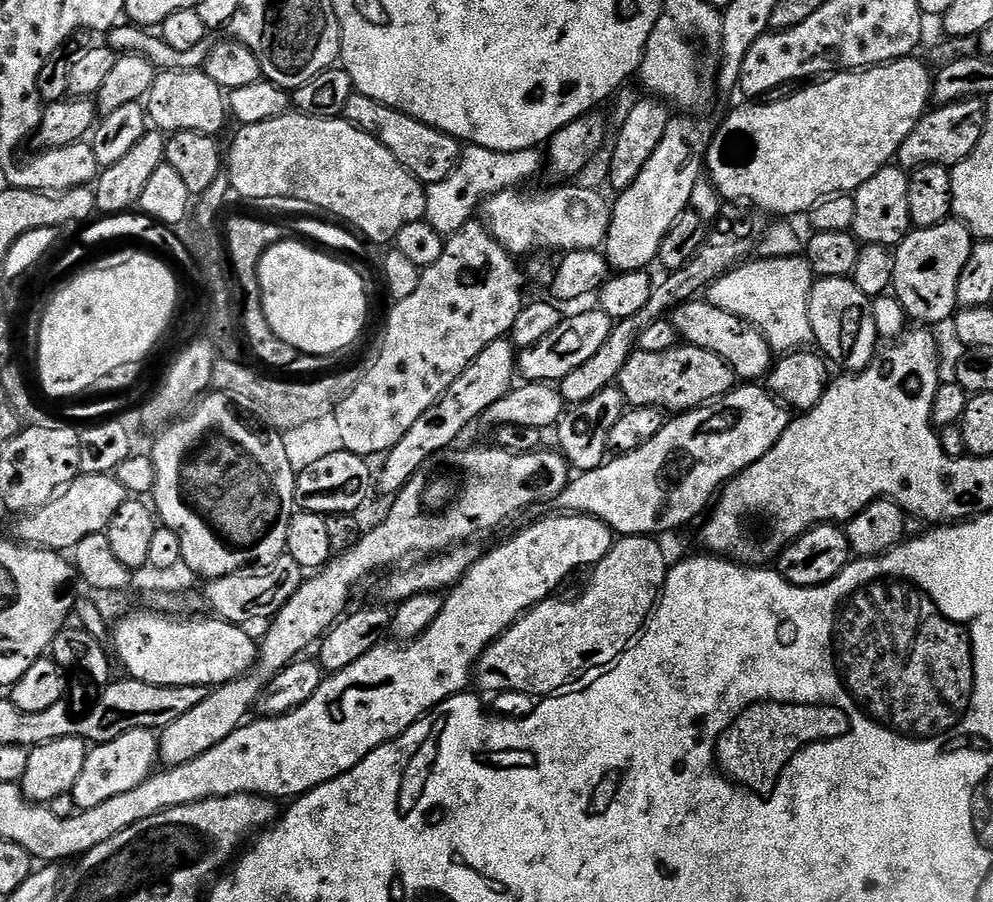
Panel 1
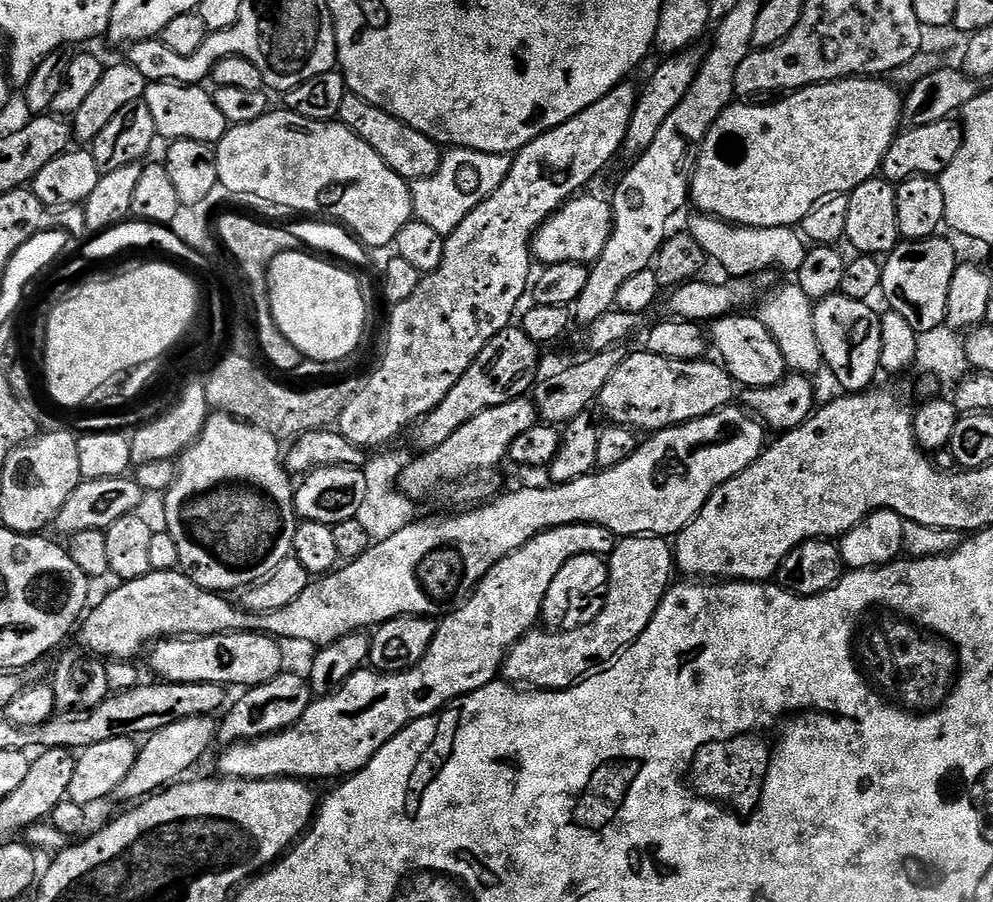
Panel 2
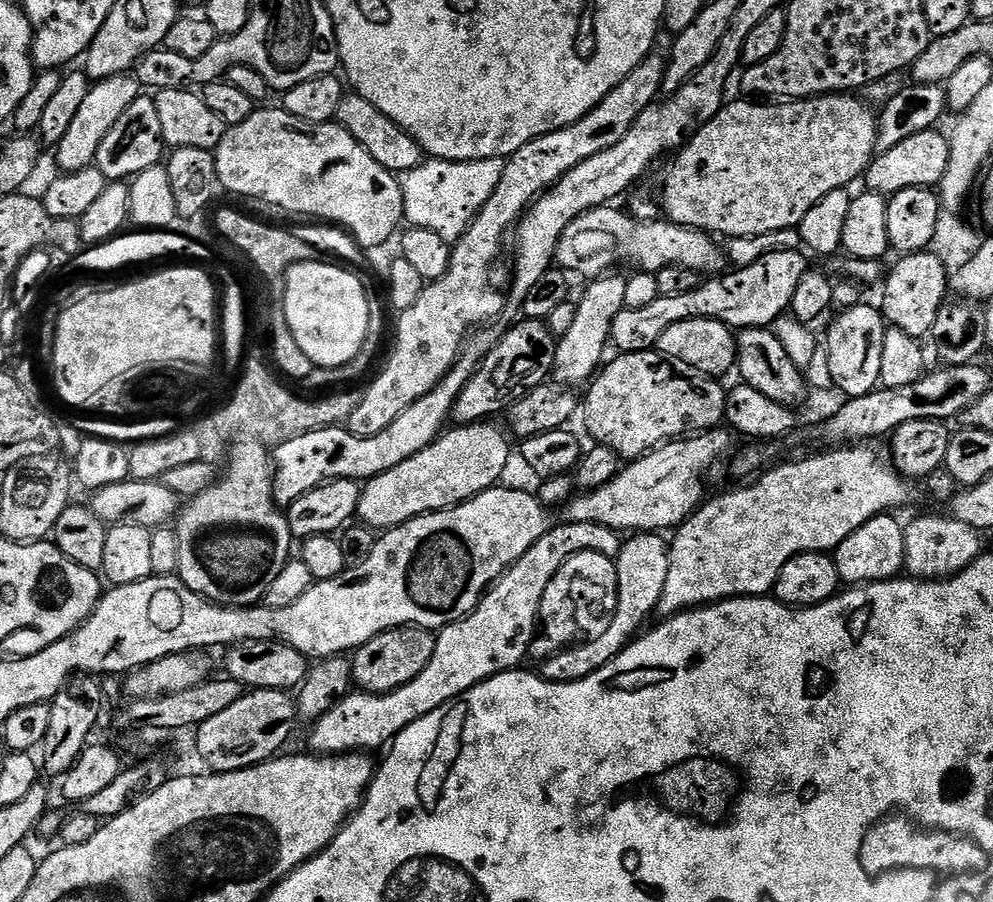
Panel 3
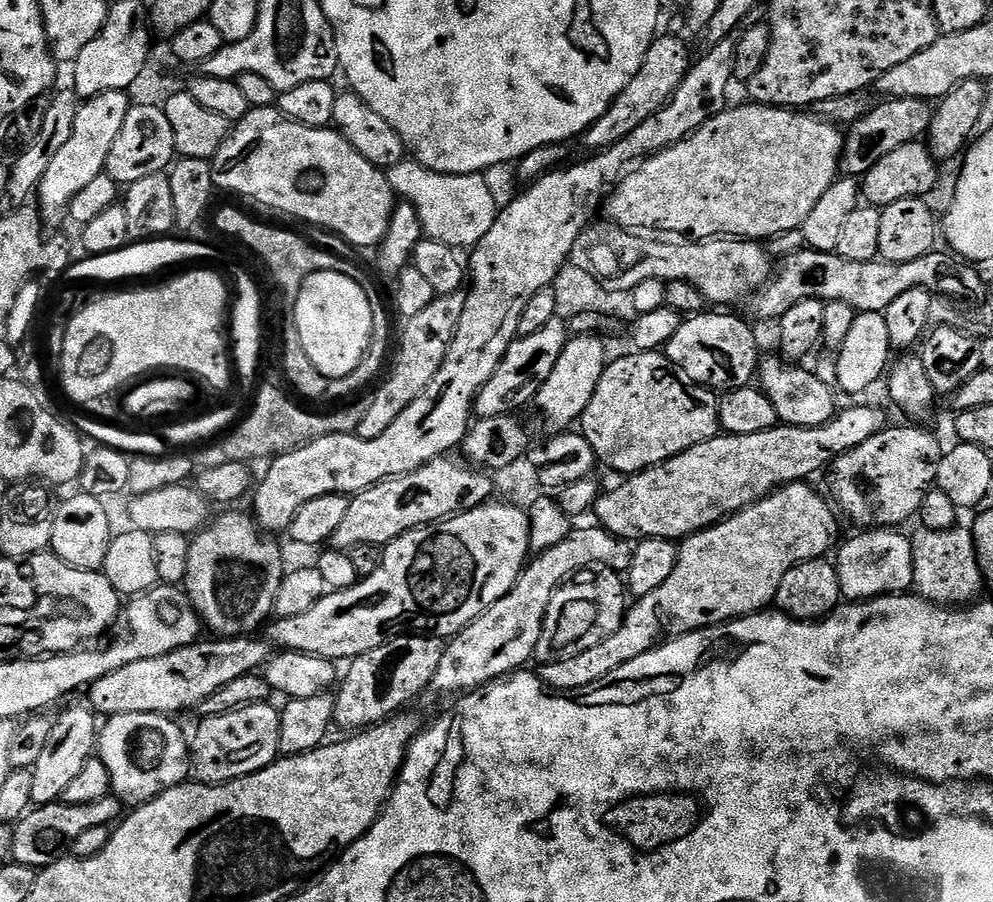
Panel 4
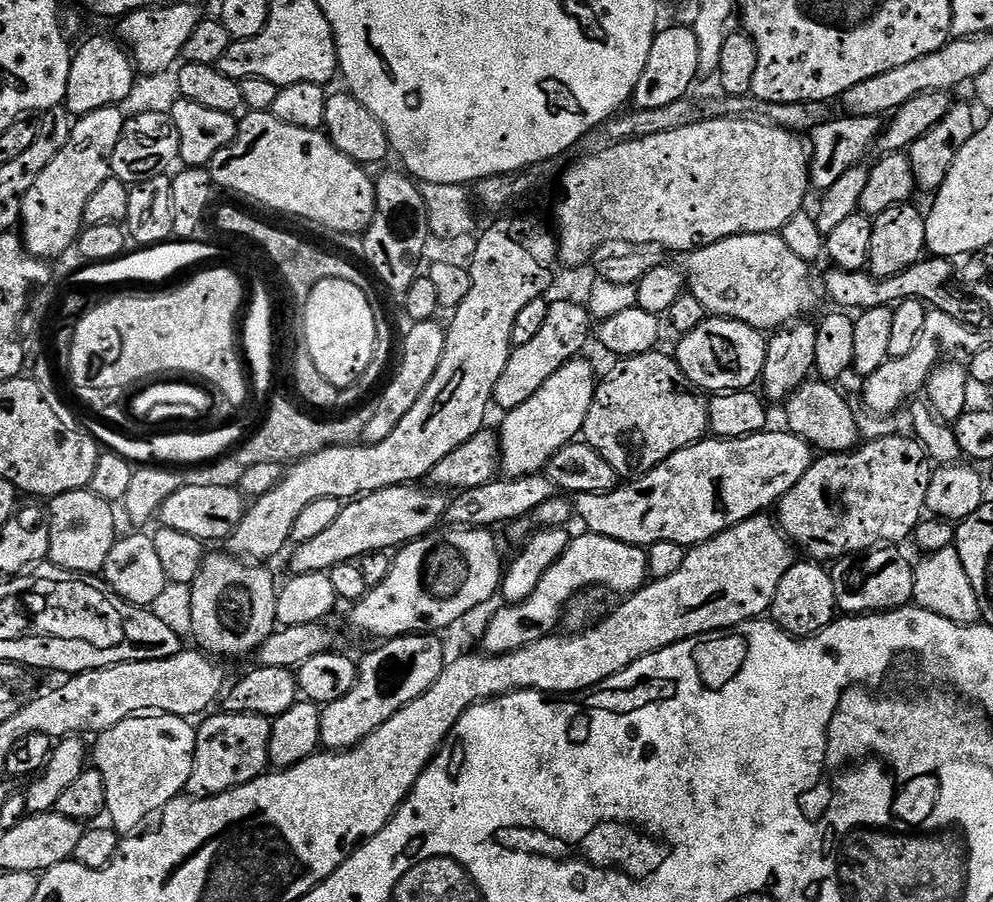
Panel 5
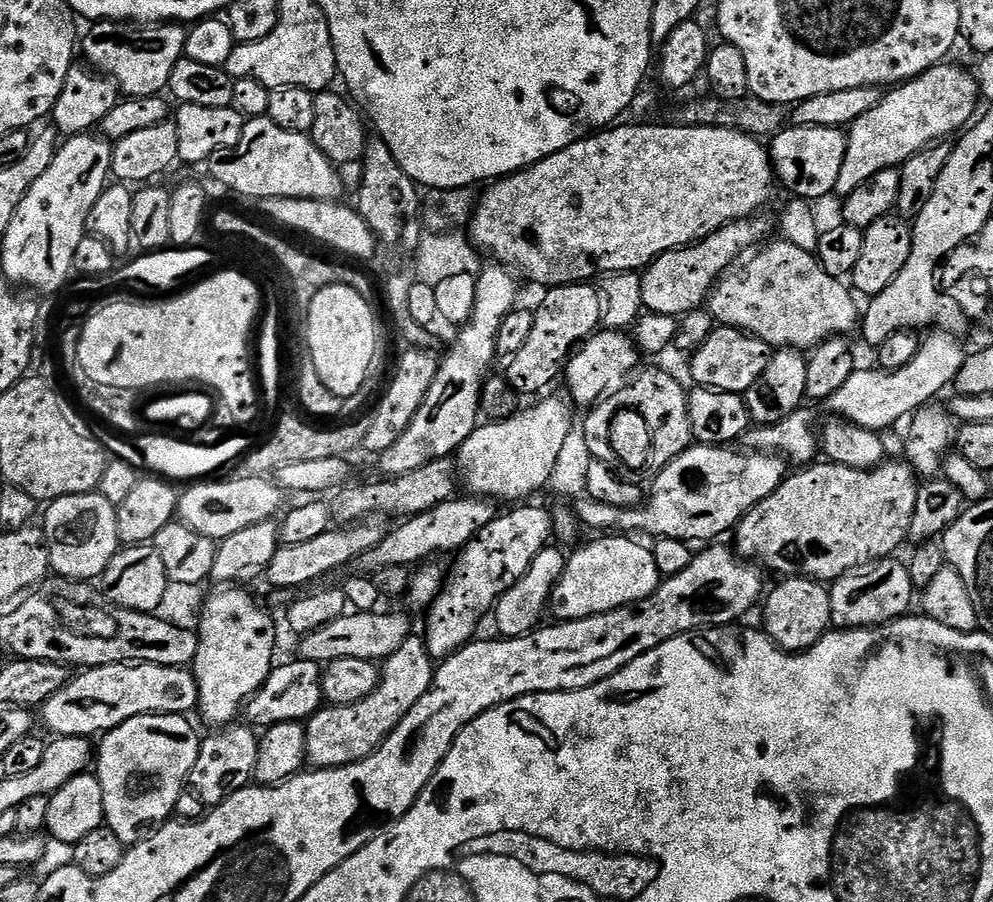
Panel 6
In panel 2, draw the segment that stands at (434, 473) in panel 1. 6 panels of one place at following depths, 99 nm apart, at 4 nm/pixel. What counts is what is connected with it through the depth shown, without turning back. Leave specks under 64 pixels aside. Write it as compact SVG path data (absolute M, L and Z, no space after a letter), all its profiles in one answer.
M191 716L178 722L170 722L170 726L162 726L157 732L151 733L148 740L137 751L134 766L117 786L115 799L132 800L147 798L179 781L183 772L188 772L208 752L212 740L217 739L218 724L212 716Z

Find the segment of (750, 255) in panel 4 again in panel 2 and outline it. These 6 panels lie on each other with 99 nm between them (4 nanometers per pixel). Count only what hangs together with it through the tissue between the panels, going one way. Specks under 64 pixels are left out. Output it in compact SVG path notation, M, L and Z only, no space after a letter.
M577 194L571 200L565 200L563 206L554 215L548 217L536 229L530 243L533 257L547 266L558 262L574 262L591 266L602 254L606 242L612 233L612 206L600 196Z

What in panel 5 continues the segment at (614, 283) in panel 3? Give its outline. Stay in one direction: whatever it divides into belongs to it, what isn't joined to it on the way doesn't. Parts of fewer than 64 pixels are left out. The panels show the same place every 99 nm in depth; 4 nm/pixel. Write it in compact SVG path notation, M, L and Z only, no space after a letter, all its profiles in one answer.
M584 358L571 360L569 364L564 364L558 374L546 378L542 385L542 390L538 394L526 398L522 406L511 409L504 420L504 425L498 428L500 439L500 467L505 477L513 476L534 476L543 473L548 466L548 459L558 450L562 450L567 444L573 443L583 433L586 414L590 414L590 402L596 393L598 376L592 373L590 365Z

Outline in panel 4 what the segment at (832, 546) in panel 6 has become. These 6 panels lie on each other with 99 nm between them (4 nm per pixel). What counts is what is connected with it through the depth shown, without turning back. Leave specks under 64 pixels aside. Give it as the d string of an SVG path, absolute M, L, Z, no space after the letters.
M886 426L874 438L866 438L866 442L843 453L830 465L831 499L839 515L849 516L860 530L904 526L900 524L919 513L922 498L936 482L942 455L939 438L924 428L892 427Z

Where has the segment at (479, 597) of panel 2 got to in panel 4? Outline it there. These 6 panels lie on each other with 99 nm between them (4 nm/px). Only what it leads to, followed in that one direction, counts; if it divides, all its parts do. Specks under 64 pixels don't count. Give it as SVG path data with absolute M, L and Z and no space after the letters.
M577 527L568 533L566 539L558 542L558 546L533 555L525 563L515 586L505 596L498 598L498 602L484 609L477 620L467 624L460 633L447 641L442 662L438 662L438 670L430 685L433 693L460 694L523 669L527 665L524 663L533 659L550 598L572 573L593 566L613 568L618 573L627 569L633 545L604 527L593 527Z

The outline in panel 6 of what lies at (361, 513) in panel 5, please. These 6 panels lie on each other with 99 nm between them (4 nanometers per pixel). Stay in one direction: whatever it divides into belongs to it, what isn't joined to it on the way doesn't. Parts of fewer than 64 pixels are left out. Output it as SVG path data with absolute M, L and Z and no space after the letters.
M360 522L355 526L344 526L341 532L329 530L326 534L318 534L318 538L311 542L304 542L302 546L290 546L281 543L277 548L274 558L270 558L270 566L266 573L269 580L276 588L300 588L303 584L312 584L339 568L344 568L348 563L359 561L360 555L369 552L384 537L385 529L379 528L376 522Z

